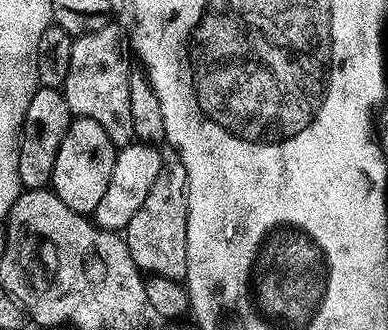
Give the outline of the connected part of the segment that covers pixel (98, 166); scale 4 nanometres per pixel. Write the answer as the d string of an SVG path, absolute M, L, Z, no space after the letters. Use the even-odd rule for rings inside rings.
M73 117L67 135L63 135L63 143L59 143L59 155L55 155L51 182L53 192L59 199L63 199L63 203L67 203L67 207L71 207L71 211L93 215L107 195L117 152L107 131L103 131L95 119Z

